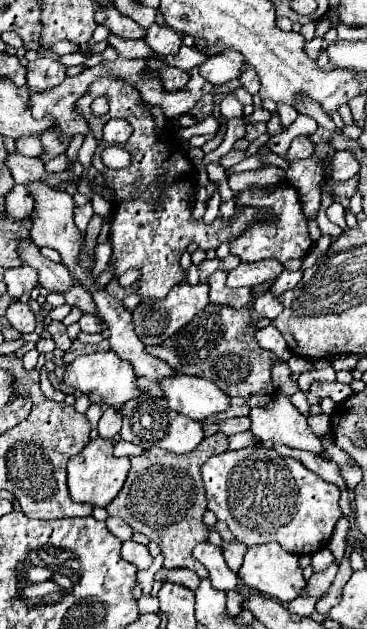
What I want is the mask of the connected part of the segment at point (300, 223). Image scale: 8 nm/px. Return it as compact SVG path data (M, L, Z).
M281 185L273 193L261 193L261 191L243 191L237 199L237 207L251 205L251 207L271 207L275 215L279 215L279 227L275 223L259 223L251 227L251 231L239 235L239 239L233 239L231 255L237 255L241 261L261 261L261 259L277 259L279 263L285 263L289 259L303 259L313 245L307 233L307 219L301 211L299 193L291 185Z

